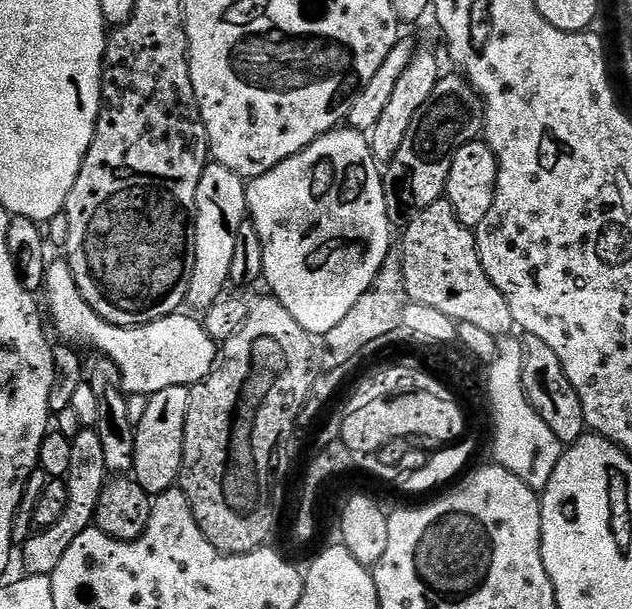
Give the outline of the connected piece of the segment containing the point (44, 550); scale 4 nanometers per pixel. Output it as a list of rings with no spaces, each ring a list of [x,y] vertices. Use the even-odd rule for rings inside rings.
[[[82,430],[71,441],[70,468],[64,477],[67,500],[63,514],[59,514],[59,518],[50,528],[40,529],[19,548],[19,556],[21,552],[21,560],[25,563],[24,571],[30,576],[52,576],[63,554],[67,554],[67,546],[71,546],[71,542],[75,542],[75,538],[79,538],[79,534],[94,523],[97,503],[107,483],[107,473],[103,462],[103,442],[99,442],[97,431]]]

